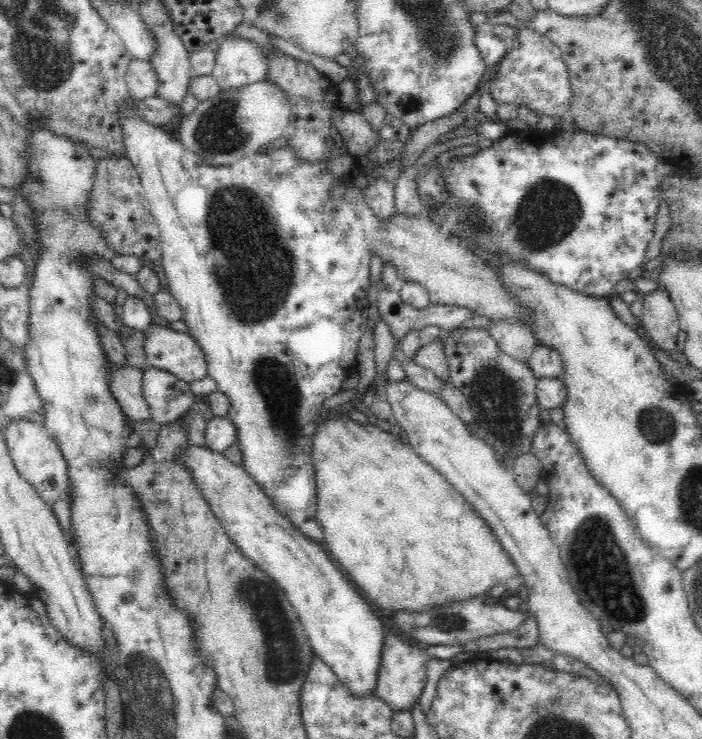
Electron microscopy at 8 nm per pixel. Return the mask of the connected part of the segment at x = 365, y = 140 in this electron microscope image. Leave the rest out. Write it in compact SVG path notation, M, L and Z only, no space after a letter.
M337 106L332 110L330 120L341 134L352 157L364 157L372 148L376 148L379 139L362 114L356 111L340 110L340 106Z

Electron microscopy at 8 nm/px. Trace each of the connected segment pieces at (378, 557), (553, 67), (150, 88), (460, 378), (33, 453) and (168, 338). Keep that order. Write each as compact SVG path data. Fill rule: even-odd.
M360 414L337 418L323 418L317 423L314 440L311 446L311 459L314 465L315 483L317 490L316 520L320 523L323 534L323 549L329 553L331 560L340 564L346 570L347 576L352 578L356 586L379 607L390 611L408 609L408 611L423 611L436 605L445 605L469 598L486 595L487 591L500 582L507 582L513 576L520 576L519 570L514 566L513 559L504 550L501 542L494 536L491 527L476 512L476 509L461 495L446 479L432 466L429 466L396 430L382 430L378 425L367 422Z
M518 25L514 40L494 73L490 93L498 105L512 103L518 108L522 104L537 114L546 114L557 120L568 117L572 93L567 64L560 47L552 42L550 36Z
M132 58L125 74L125 81L128 92L136 101L156 94L157 76L149 61Z
M454 328L446 338L443 351L448 363L449 376L456 389L467 398L475 416L477 434L498 454L516 458L520 454L532 453L532 438L544 423L540 421L542 408L536 396L537 380L530 367L508 356L485 329Z
M18 419L8 422L2 430L4 441L8 443L8 453L14 461L18 473L32 485L38 496L52 506L60 495L69 488L68 464L64 459L58 443L48 434L43 423L32 422L28 419Z
M152 325L145 331L144 350L149 366L168 371L188 384L207 376L207 362L191 335Z

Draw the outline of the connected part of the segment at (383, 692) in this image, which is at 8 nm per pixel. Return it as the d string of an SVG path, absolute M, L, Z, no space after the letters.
M390 632L384 636L375 694L393 711L410 711L417 704L428 681L426 671L430 659L424 648L419 648L418 644L410 644Z

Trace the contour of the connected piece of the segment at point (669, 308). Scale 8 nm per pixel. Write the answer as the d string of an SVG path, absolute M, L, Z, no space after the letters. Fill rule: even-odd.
M658 284L658 288L643 298L641 313L643 327L653 342L671 356L682 353L678 347L678 334L682 330L679 326L679 316L668 293Z

